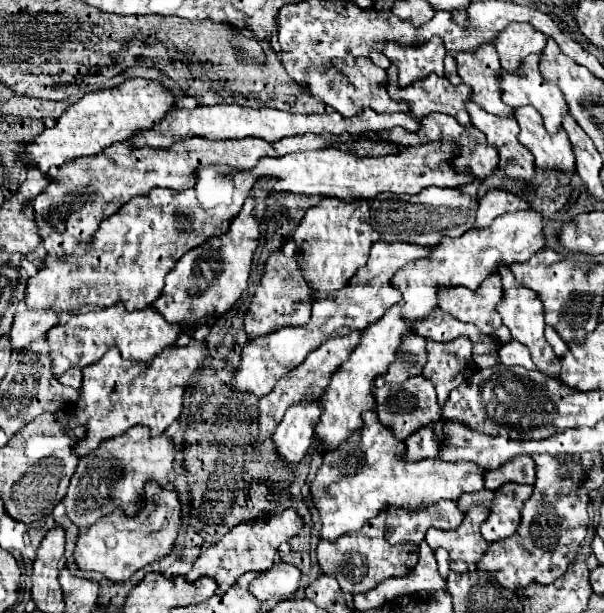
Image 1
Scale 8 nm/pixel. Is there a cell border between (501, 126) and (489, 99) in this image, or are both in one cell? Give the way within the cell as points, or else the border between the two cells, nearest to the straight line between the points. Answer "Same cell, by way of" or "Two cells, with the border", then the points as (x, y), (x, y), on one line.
Two cells, with the border (471, 100), (478, 103), (486, 111), (500, 117), (514, 114)

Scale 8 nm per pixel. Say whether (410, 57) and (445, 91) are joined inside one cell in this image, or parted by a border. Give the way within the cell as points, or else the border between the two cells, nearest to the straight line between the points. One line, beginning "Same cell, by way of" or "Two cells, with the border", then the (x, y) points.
Two cells, with the border (391, 62), (394, 62), (398, 68), (399, 86), (410, 86), (410, 83), (418, 82), (431, 74), (444, 76)

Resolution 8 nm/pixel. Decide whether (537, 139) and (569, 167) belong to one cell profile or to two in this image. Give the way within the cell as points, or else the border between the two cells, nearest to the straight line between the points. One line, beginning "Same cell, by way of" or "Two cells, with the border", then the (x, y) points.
Same cell, by way of (559, 147)

